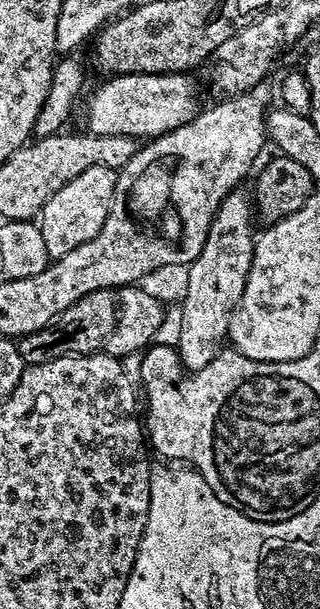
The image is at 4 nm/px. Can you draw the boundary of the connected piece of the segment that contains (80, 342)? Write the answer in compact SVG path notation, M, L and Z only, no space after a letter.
M101 288L84 298L77 300L68 310L64 310L51 324L36 330L32 334L21 337L17 341L17 347L26 366L48 362L52 358L64 358L65 356L86 356L89 352L97 352L105 345L106 341L113 337L118 322L118 301L115 293L108 288Z

